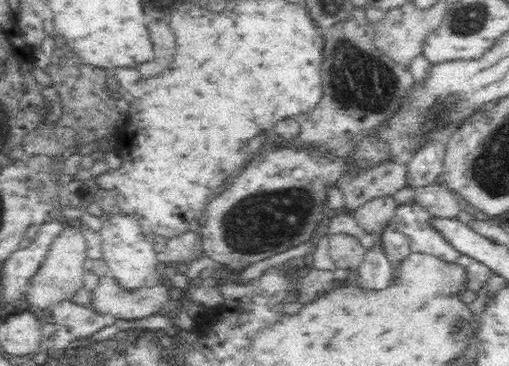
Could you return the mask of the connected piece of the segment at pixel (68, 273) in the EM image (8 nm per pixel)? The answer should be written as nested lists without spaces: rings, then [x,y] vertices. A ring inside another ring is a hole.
[[[75,223],[67,224],[64,231],[52,241],[48,258],[40,265],[38,273],[32,277],[32,285],[23,297],[27,303],[40,309],[46,309],[54,302],[71,298],[80,287],[83,287],[86,249],[86,239],[80,226],[78,227]]]

